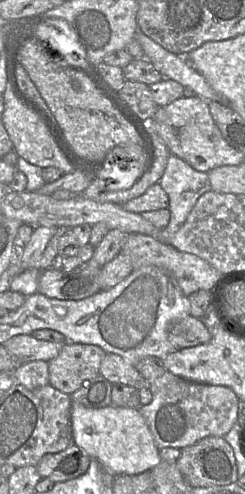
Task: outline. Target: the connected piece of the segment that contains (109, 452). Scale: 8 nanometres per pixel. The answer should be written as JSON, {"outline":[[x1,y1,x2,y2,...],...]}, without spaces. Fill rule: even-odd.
{"outline":[[72,402,71,425,73,443,89,457,97,460,103,470,112,475,140,474,152,470,161,462,160,450,139,408,113,405,87,408]]}

